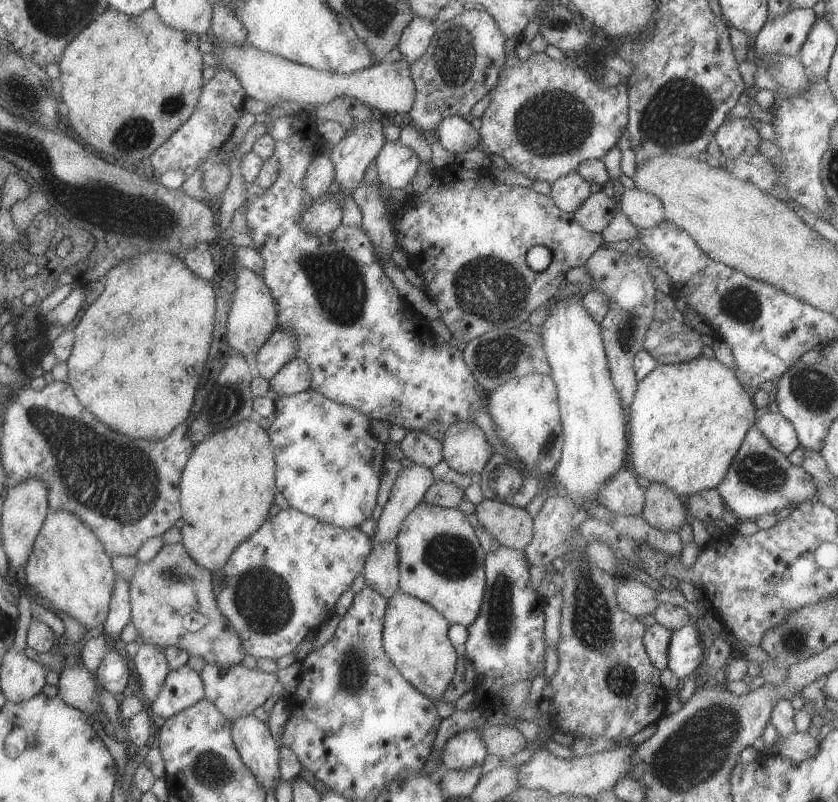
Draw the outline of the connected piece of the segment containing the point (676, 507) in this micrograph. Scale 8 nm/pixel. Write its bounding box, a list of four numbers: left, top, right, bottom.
[642,482,688,532]

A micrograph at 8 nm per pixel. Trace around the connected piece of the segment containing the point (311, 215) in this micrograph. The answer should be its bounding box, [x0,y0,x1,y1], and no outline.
[302,196,342,234]

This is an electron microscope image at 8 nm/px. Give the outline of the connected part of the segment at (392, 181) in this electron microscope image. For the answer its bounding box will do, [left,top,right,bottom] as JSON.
[375,141,420,190]

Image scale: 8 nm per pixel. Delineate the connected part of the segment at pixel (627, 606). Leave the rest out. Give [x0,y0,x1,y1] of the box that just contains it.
[616,578,660,619]

